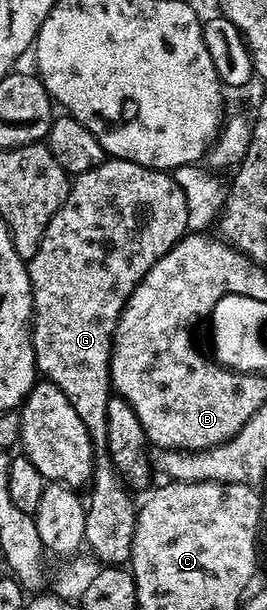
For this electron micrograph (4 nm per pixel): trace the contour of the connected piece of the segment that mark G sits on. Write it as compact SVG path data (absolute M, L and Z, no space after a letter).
M108 158L100 166L73 177L70 193L64 198L60 210L56 210L52 222L48 222L36 254L28 261L30 289L32 289L32 298L34 299L34 322L32 325L34 329L34 361L39 373L45 379L52 381L62 391L64 398L68 398L68 402L72 402L72 410L76 410L76 414L80 417L80 422L84 422L84 430L88 430L88 438L92 442L92 450L94 451L94 474L92 483L88 488L90 500L88 496L88 503L86 504L86 521L84 522L85 547L87 549L90 548L91 554L97 556L98 559L102 560L100 562L106 566L122 566L129 561L130 551L132 550L132 538L136 530L136 518L138 517L136 500L134 504L133 498L130 497L132 495L131 489L126 481L122 479L122 475L114 468L114 459L110 457L110 451L108 450L108 402L112 395L110 386L110 355L114 345L114 331L118 326L118 319L128 302L128 298L132 294L132 290L136 290L136 286L142 281L144 274L148 274L148 270L152 270L152 266L156 266L156 262L160 258L164 258L164 254L168 254L168 250L172 250L172 246L176 246L176 242L180 242L182 237L187 235L187 232L188 202L184 202L184 190L180 190L180 186L174 181L173 175L169 171L140 166L136 162L128 162L127 160Z

